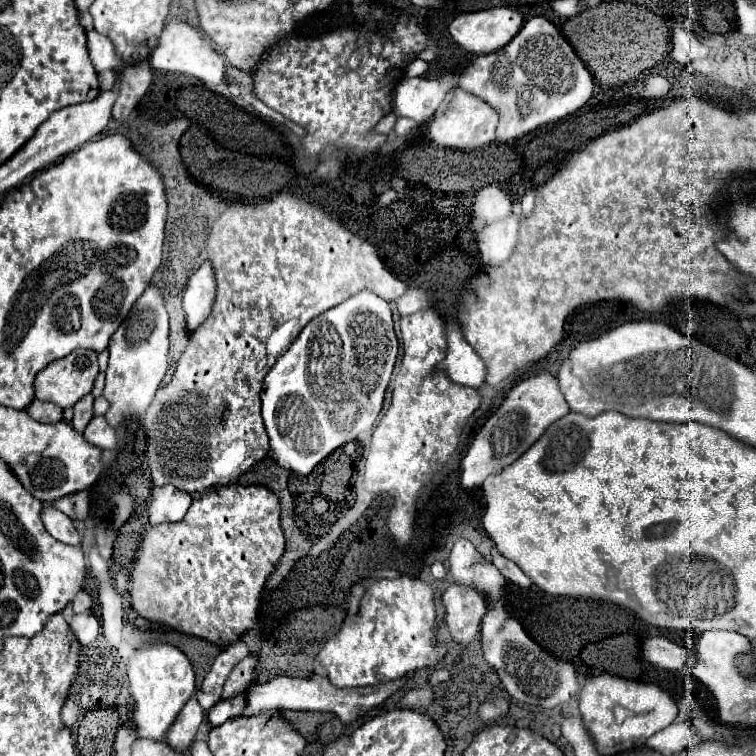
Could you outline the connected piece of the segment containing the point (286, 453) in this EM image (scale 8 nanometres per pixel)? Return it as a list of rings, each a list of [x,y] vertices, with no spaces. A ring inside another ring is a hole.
[[[363,290],[313,318],[265,376],[261,416],[269,434],[269,456],[287,470],[309,474],[329,452],[355,440],[361,432],[371,430],[383,408],[383,396],[397,360],[397,350],[399,342],[393,330],[391,308],[387,300],[375,292]]]

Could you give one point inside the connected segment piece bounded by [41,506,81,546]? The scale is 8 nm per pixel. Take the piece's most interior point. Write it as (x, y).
(60, 526)

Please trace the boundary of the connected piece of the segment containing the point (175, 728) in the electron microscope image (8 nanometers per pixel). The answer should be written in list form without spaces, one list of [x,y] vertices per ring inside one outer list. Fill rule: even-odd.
[[[193,696],[185,704],[185,708],[179,712],[177,722],[171,726],[171,732],[167,734],[167,744],[175,752],[183,754],[185,750],[191,748],[193,738],[195,738],[195,734],[197,734],[197,730],[199,730],[199,726],[201,726],[203,720],[205,720],[205,710],[201,708],[201,704],[197,702],[197,698]]]

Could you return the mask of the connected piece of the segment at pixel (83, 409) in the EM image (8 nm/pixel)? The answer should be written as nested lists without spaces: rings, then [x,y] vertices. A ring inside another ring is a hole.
[[[91,394],[83,396],[83,398],[73,406],[75,414],[73,414],[73,422],[71,422],[71,424],[73,424],[73,428],[75,428],[79,434],[85,430],[85,426],[87,426],[89,420],[93,418],[91,408],[93,408],[93,396],[91,396]]]

